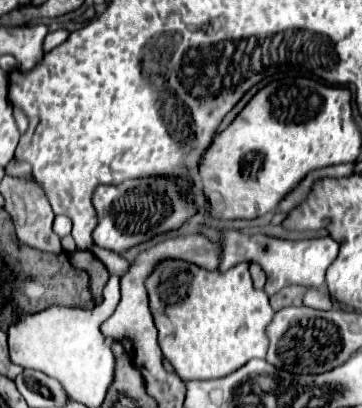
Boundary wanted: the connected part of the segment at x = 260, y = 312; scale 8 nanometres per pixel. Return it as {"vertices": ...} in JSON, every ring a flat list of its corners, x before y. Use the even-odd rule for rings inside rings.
{"vertices":[[167,260,161,262,147,278,147,288,151,312,159,330,161,352,173,364,181,380,215,380,229,376,229,372,235,372,253,358,265,358,269,348,269,336,265,336,265,328,271,324,275,312,269,306,267,294,253,288,245,262,233,266,227,272,209,272,183,260]]}

